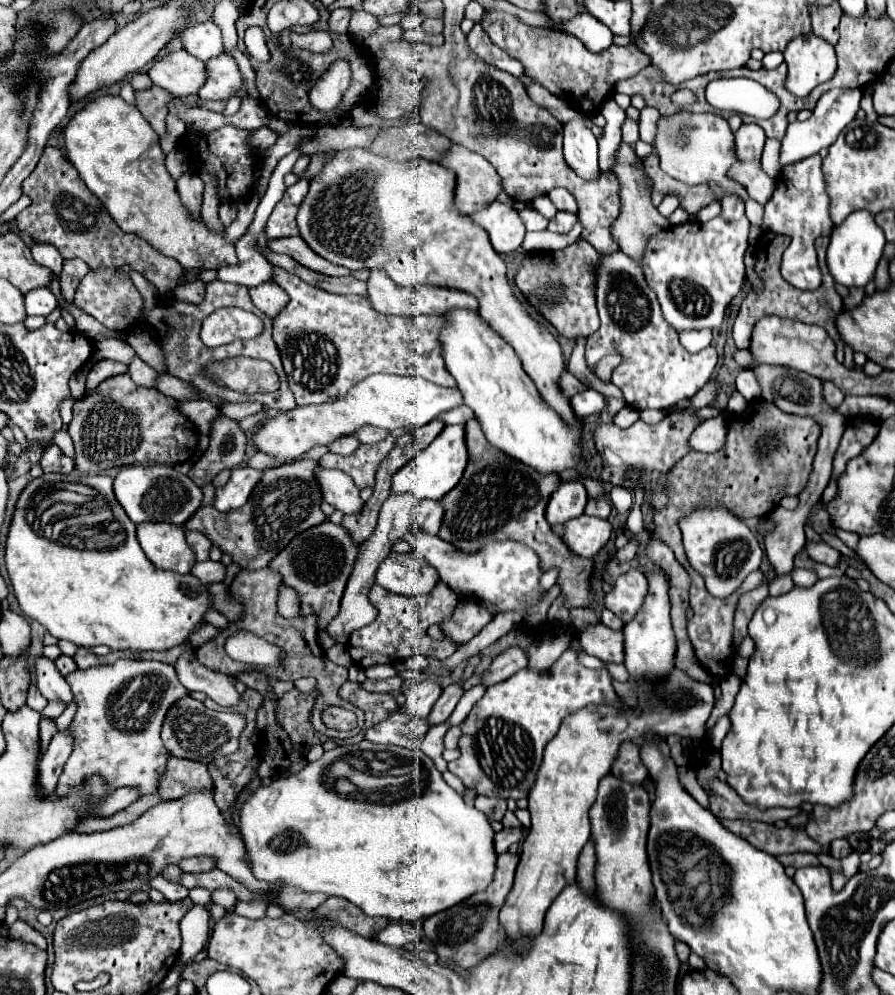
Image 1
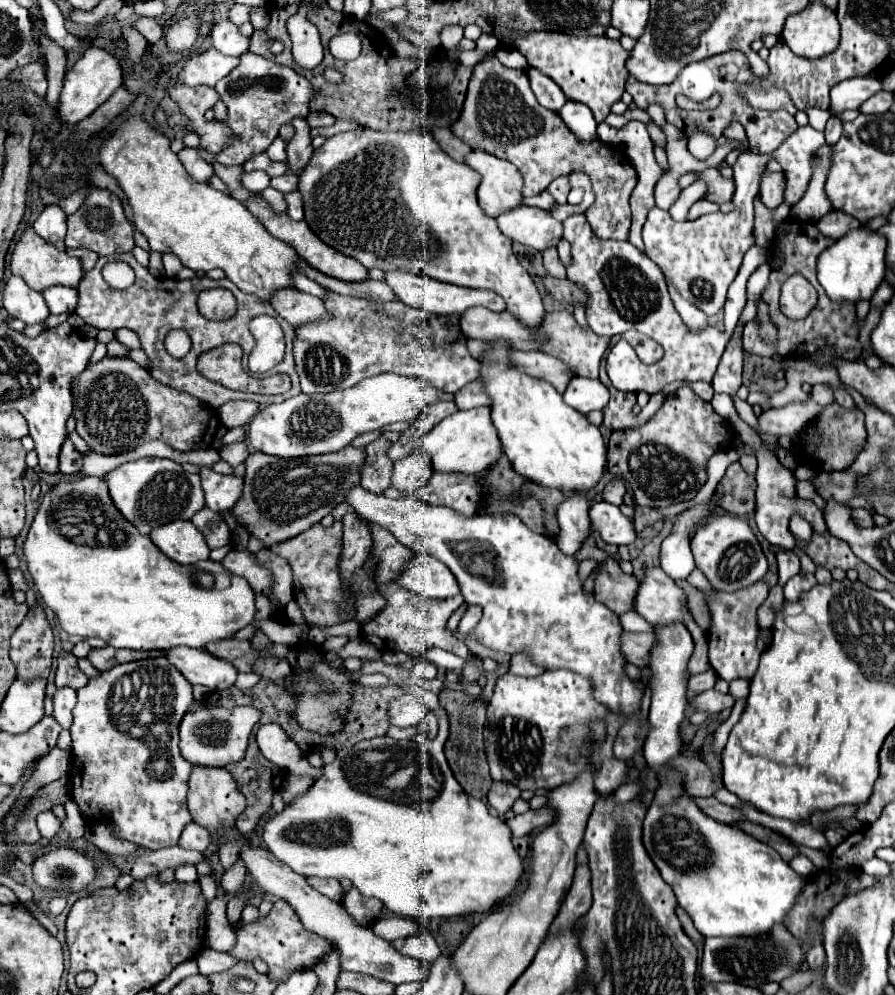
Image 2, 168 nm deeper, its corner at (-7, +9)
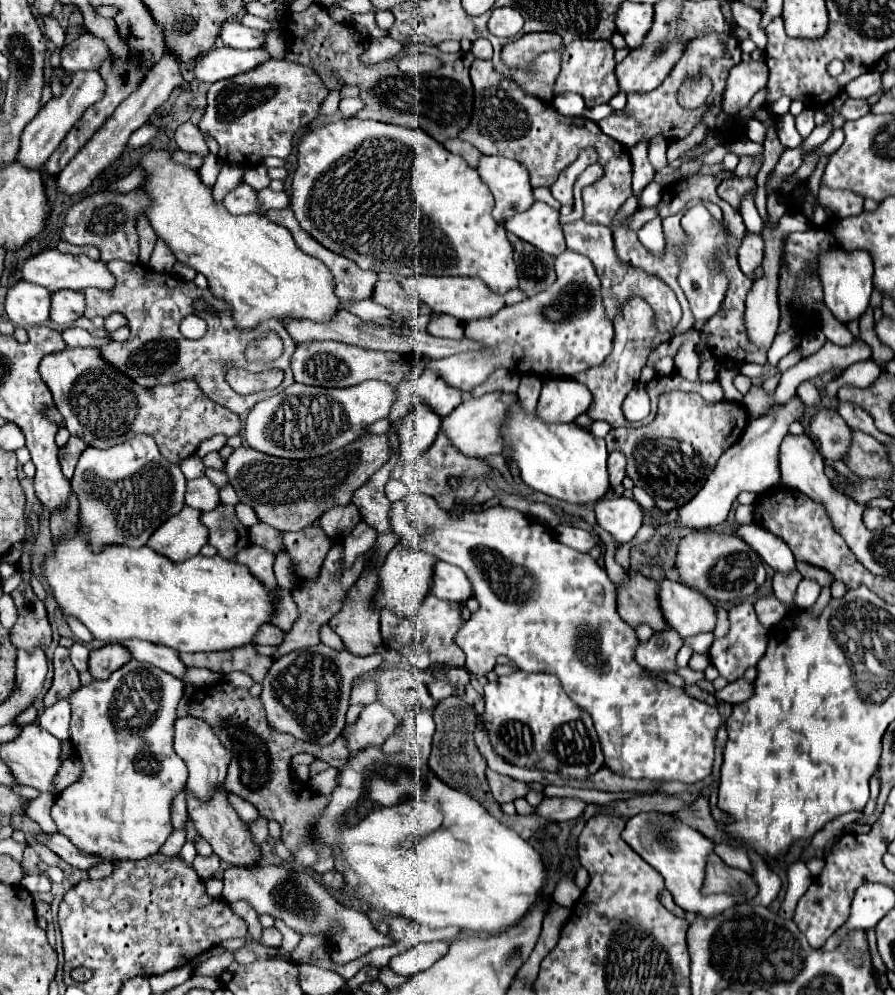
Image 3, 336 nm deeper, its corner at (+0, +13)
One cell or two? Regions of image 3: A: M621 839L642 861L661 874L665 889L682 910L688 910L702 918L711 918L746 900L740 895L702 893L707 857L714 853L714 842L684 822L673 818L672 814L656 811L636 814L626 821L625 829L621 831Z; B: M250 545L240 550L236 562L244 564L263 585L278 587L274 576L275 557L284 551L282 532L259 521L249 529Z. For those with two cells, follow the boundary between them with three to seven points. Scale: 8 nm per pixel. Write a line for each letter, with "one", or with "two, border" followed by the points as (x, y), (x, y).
A: one
B: two, border (251, 543), (267, 548), (276, 554)

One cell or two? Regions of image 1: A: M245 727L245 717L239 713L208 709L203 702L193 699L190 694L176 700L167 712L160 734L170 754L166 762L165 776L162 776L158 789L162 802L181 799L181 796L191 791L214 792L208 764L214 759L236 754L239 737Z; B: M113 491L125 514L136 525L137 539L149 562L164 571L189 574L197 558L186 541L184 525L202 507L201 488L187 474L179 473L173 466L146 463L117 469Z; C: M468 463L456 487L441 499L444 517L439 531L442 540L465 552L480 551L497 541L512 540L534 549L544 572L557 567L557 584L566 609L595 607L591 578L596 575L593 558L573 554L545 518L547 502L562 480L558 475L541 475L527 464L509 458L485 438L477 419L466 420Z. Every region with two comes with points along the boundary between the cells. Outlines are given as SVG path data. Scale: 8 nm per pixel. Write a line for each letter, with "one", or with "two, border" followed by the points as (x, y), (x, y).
A: two, border (170, 755), (175, 755), (178, 758), (189, 758), (207, 765)
B: two, border (136, 526), (141, 522), (169, 522), (183, 526)
C: one

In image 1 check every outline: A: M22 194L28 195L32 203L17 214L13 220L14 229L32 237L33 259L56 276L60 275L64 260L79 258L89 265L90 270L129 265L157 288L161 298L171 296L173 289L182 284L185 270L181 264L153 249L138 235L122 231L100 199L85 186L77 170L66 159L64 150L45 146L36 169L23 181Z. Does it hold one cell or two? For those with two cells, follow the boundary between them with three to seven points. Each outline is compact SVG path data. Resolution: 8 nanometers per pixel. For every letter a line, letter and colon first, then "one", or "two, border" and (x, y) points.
A: two, border (33, 240), (52, 244), (64, 259)

